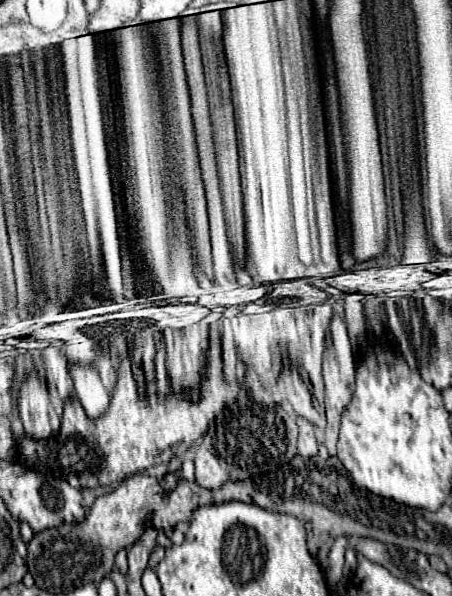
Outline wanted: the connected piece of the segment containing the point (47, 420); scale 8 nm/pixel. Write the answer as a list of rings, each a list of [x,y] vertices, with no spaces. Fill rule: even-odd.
[[[34,373],[28,375],[26,381],[20,385],[18,409],[24,423],[24,431],[32,439],[48,439],[50,435],[58,433],[60,417],[56,415],[48,399],[46,387]]]

